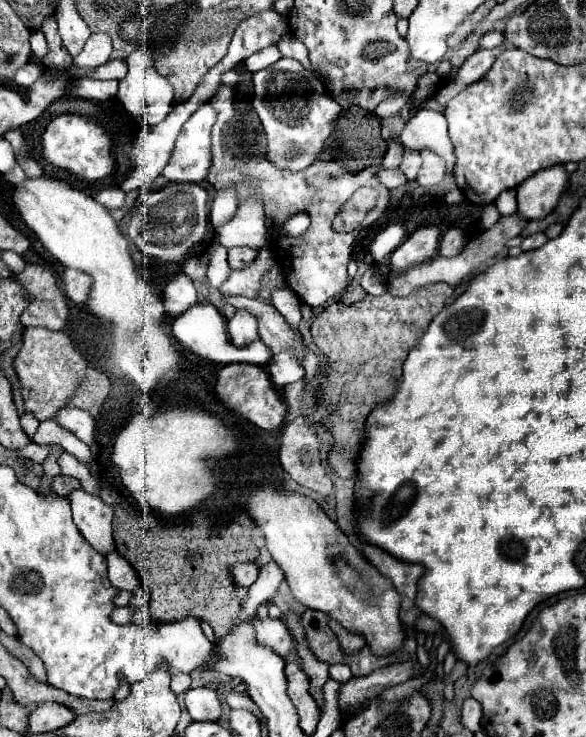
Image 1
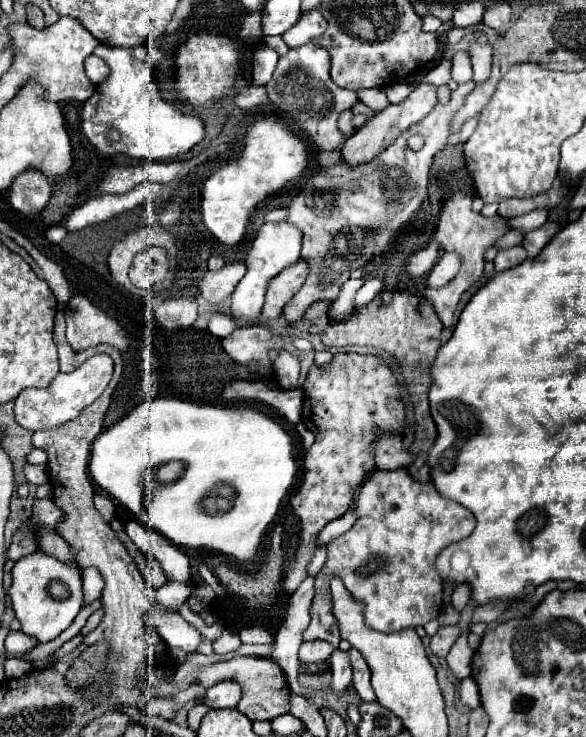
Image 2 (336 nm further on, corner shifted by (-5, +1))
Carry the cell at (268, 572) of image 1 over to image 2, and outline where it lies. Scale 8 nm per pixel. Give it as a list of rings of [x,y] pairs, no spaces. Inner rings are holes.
[[[348,511],[346,515],[342,515],[340,519],[328,523],[320,533],[318,533],[318,547],[324,547],[330,539],[334,539],[336,535],[342,535],[344,531],[348,531],[352,525],[354,525],[356,517],[354,517],[354,511]]]

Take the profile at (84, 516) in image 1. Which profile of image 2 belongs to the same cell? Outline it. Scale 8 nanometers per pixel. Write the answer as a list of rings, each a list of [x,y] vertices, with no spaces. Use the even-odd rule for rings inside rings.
[[[86,567],[82,569],[82,579],[84,579],[84,603],[92,603],[102,595],[104,589],[104,579],[96,567]]]

